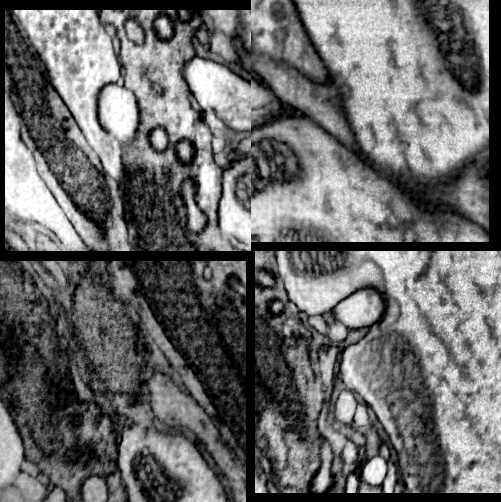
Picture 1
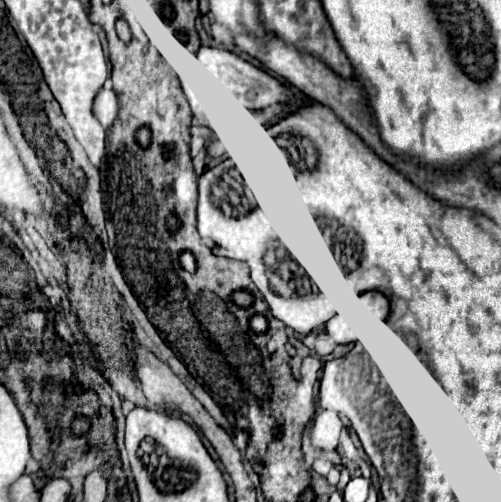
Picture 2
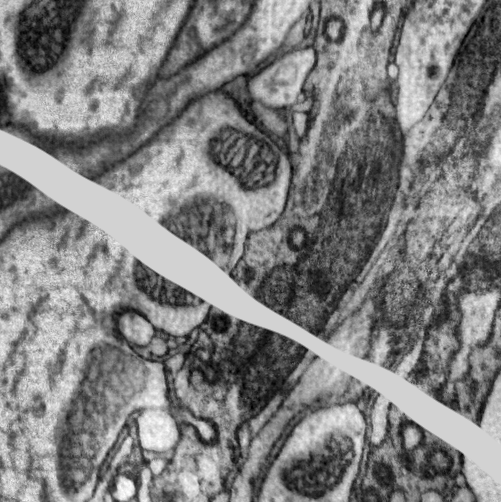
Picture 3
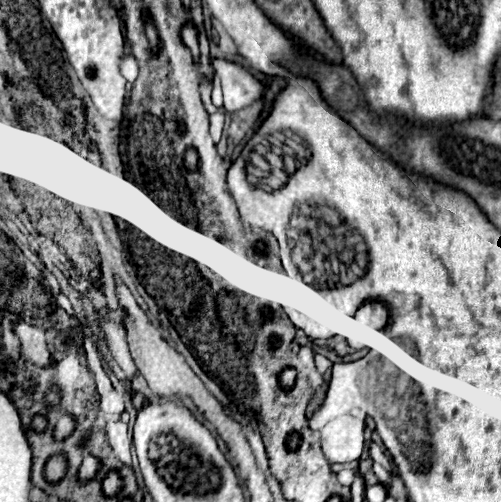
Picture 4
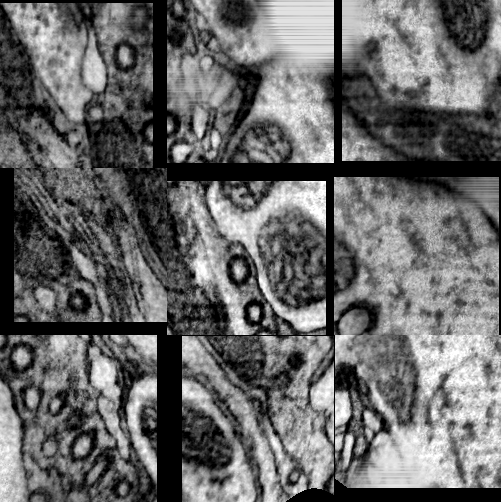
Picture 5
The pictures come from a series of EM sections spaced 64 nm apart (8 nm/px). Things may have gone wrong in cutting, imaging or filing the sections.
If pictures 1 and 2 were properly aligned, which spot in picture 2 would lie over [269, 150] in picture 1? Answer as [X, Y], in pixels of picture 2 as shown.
[297, 147]

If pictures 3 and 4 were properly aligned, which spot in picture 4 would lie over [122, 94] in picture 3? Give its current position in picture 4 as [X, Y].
[379, 83]

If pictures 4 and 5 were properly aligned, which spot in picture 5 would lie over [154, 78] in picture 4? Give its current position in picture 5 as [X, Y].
[125, 89]

